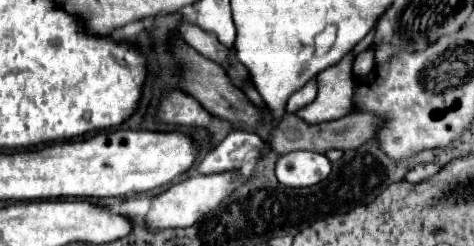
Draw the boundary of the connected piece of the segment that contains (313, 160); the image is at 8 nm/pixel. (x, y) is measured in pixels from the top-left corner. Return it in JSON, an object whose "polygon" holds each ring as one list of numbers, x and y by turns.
{"polygon":[[292,152,276,162,276,178,288,188,306,188,326,180,330,160,316,152]]}

